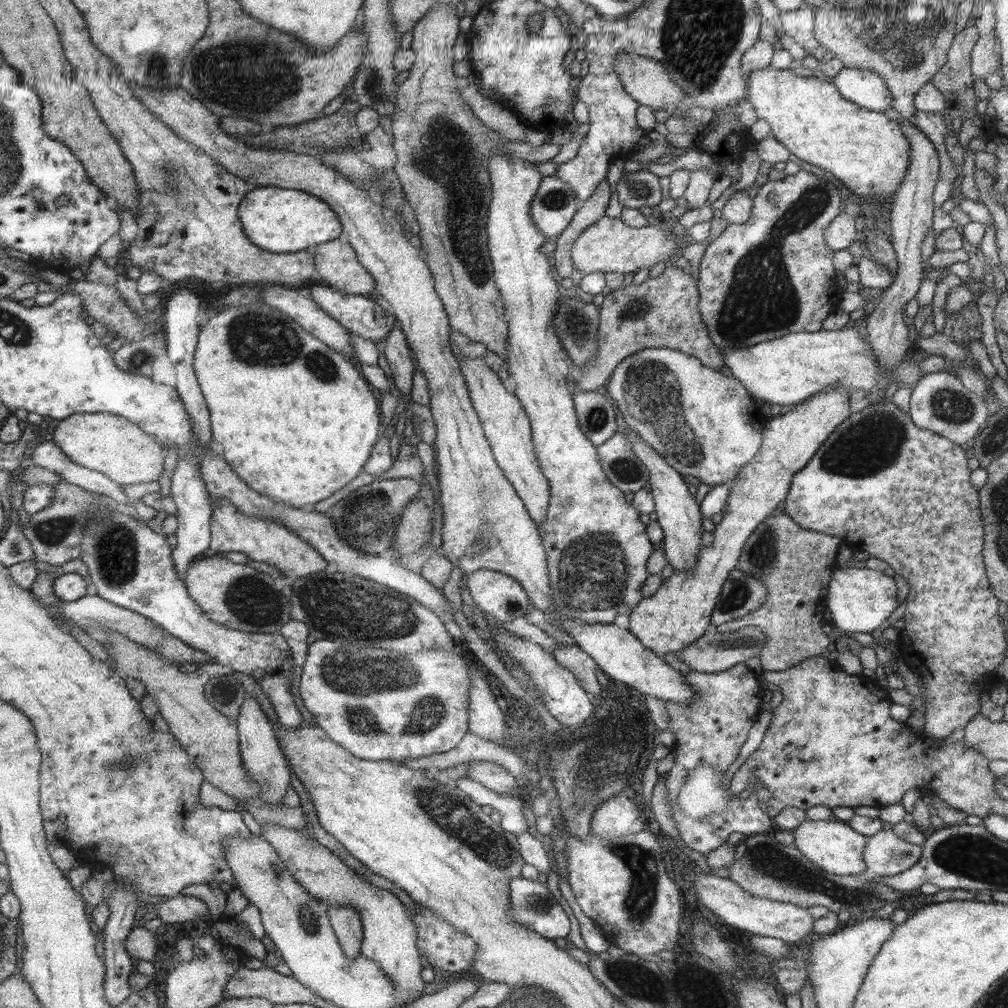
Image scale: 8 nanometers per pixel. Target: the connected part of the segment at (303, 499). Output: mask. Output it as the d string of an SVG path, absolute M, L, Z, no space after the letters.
M262 302L219 310L200 328L192 365L209 402L212 438L223 446L224 460L247 486L299 509L329 498L361 472L379 434L379 408L365 380L343 356Z

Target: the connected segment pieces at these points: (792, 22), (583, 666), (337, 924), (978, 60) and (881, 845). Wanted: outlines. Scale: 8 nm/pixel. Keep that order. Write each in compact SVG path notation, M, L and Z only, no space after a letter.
M804 3L797 10L780 13L782 31L790 36L806 53L817 51L819 43L814 37L815 14L811 5Z
M563 646L553 651L553 656L561 667L571 671L573 678L577 679L577 684L583 688L585 694L589 697L599 697L601 686L597 683L595 677L595 668L597 667L593 660L578 649L577 646Z
M328 906L327 913L345 958L355 960L360 955L360 944L363 940L359 914L350 906Z
M993 31L976 39L970 52L970 71L973 79L985 81L988 74L999 70L999 49Z
M878 830L875 834L868 836L864 854L862 854L866 862L865 877L887 877L903 873L905 869L908 869L920 860L921 852L923 851L920 845L903 842L890 830Z

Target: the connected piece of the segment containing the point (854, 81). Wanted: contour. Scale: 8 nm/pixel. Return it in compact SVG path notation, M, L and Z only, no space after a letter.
M843 67L832 81L845 99L865 110L883 113L892 106L888 85L875 71Z

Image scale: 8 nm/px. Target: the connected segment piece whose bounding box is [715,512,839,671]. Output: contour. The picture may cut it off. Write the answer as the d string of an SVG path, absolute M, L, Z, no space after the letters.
M787 514L765 517L744 542L736 567L763 583L768 592L766 601L753 613L730 620L715 630L721 633L742 627L761 630L765 634L765 644L759 652L763 671L782 671L806 659L826 655L829 640L821 631L821 621L837 546L839 538L805 530Z

